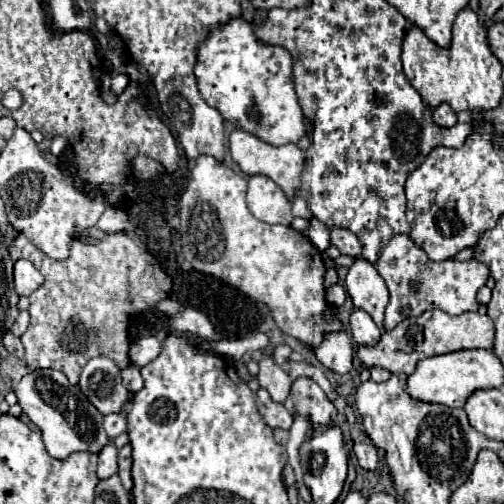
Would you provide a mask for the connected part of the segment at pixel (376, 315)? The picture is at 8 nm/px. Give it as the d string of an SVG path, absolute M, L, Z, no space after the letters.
M356 257L346 275L346 291L354 301L356 309L362 309L372 315L376 325L382 329L384 309L388 305L388 287L374 263L364 257Z

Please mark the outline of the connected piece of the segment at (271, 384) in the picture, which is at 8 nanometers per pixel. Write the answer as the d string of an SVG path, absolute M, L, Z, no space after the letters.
M268 355L260 361L258 381L260 381L260 387L264 387L274 401L278 401L278 403L286 401L292 381L290 381L288 373L280 365L276 365L272 355Z

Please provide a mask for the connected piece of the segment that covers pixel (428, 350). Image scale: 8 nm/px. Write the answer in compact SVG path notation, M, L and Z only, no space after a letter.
M442 309L426 311L420 317L404 319L392 331L384 331L376 345L358 347L356 357L368 367L382 367L390 373L404 373L410 375L416 363L424 357L452 353L460 349L492 349L494 347L494 331L492 319L480 313L462 313L462 315L448 315Z

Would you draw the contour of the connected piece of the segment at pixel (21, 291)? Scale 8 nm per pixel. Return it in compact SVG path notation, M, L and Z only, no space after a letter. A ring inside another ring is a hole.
M20 259L14 263L14 287L20 297L30 297L42 283L44 277L30 261Z

